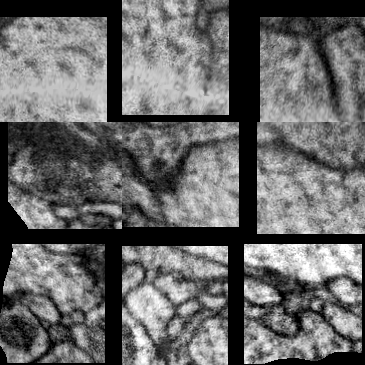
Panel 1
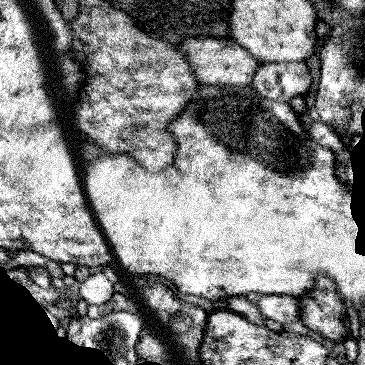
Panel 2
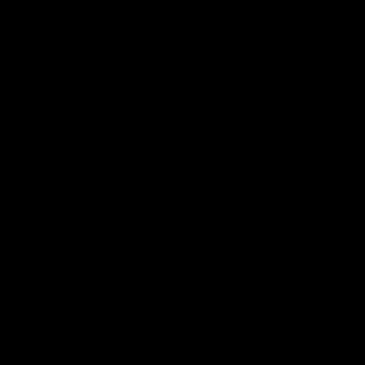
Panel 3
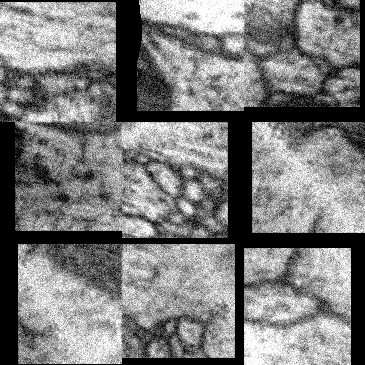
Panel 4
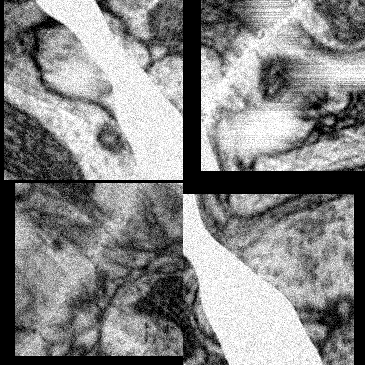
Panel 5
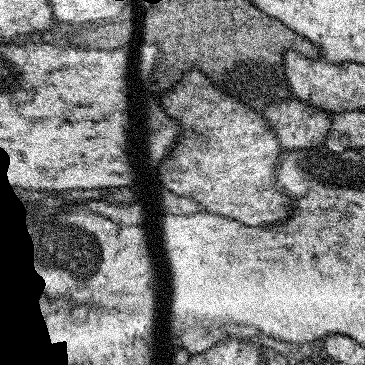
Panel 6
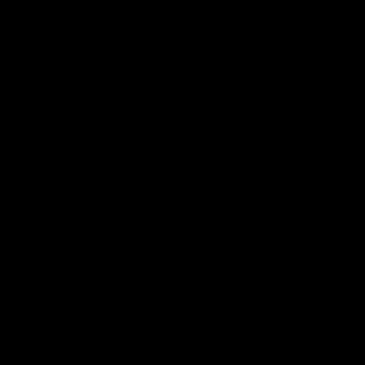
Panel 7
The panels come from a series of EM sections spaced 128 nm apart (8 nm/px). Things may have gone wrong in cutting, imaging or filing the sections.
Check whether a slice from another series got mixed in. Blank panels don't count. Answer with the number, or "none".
5

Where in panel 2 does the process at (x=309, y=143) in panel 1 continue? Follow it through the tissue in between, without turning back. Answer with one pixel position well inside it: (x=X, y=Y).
(x=133, y=85)

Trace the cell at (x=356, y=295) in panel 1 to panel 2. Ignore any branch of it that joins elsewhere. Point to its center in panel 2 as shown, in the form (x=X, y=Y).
(x=282, y=309)

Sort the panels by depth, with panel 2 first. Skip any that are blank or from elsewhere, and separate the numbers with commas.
2, 4, 6, 1

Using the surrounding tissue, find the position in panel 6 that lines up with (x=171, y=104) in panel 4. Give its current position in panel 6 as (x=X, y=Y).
(x=87, y=266)

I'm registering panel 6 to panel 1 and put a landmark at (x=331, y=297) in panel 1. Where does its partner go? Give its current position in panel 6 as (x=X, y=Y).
(x=333, y=361)

